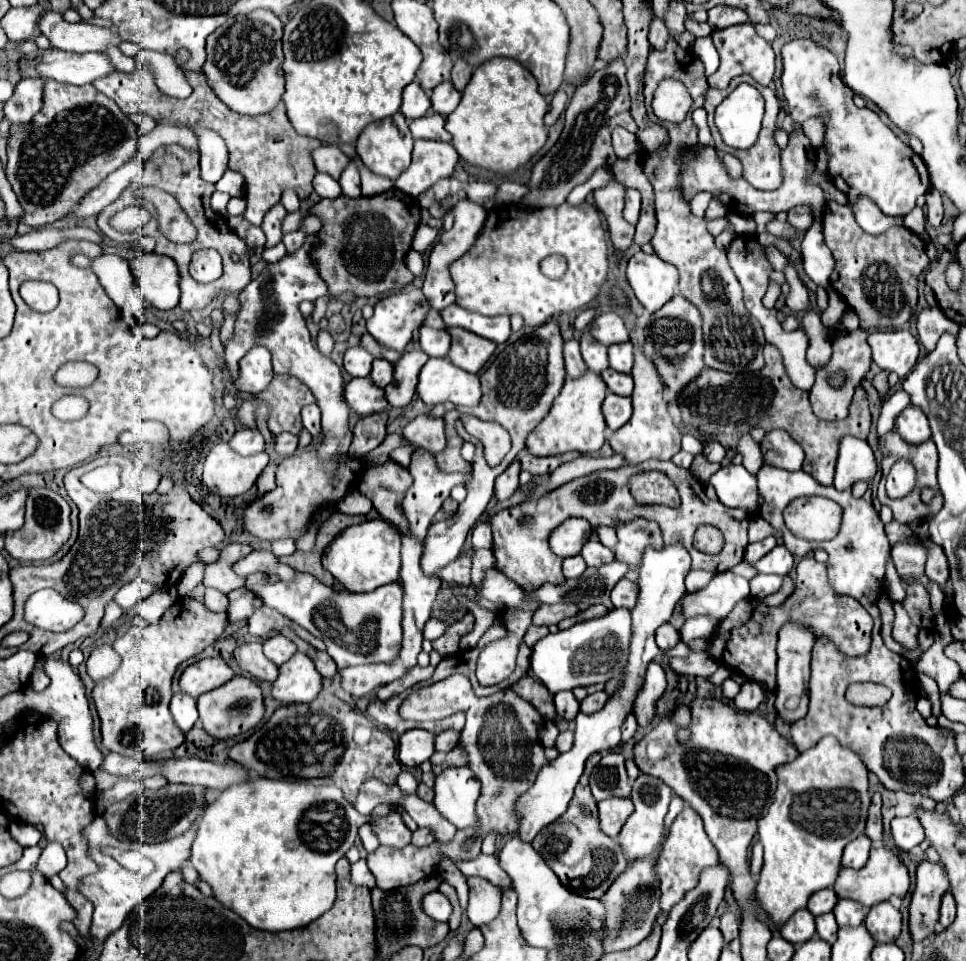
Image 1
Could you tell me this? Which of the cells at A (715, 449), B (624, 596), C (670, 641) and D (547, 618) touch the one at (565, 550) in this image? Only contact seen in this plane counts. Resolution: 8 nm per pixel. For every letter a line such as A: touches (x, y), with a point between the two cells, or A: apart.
A: apart
B: apart
C: apart
D: apart

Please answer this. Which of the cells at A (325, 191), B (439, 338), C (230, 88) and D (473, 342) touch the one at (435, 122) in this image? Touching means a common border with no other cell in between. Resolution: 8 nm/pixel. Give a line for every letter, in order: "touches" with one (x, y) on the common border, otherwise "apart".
A: apart
B: apart
C: apart
D: apart

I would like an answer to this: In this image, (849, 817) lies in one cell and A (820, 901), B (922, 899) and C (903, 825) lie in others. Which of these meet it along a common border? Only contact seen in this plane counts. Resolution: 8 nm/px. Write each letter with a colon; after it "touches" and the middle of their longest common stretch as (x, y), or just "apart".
A: touches (816, 891)
B: apart
C: apart

